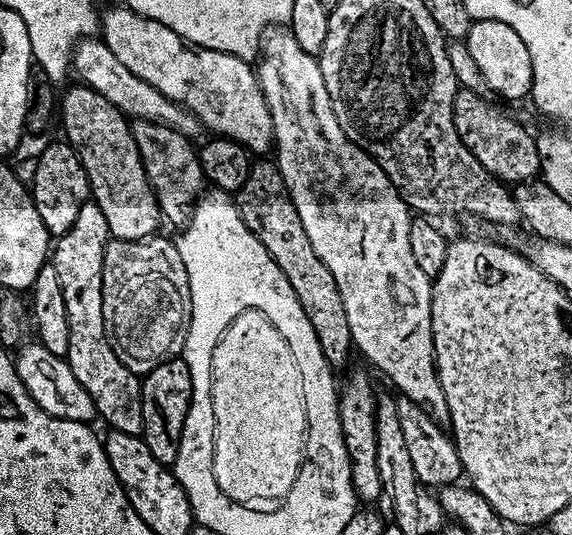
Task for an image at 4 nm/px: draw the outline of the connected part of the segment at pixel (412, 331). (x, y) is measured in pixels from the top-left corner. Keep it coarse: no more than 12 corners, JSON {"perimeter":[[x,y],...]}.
{"perimeter":[[264,37],[275,163],[353,347],[449,419],[411,209],[318,57]]}

